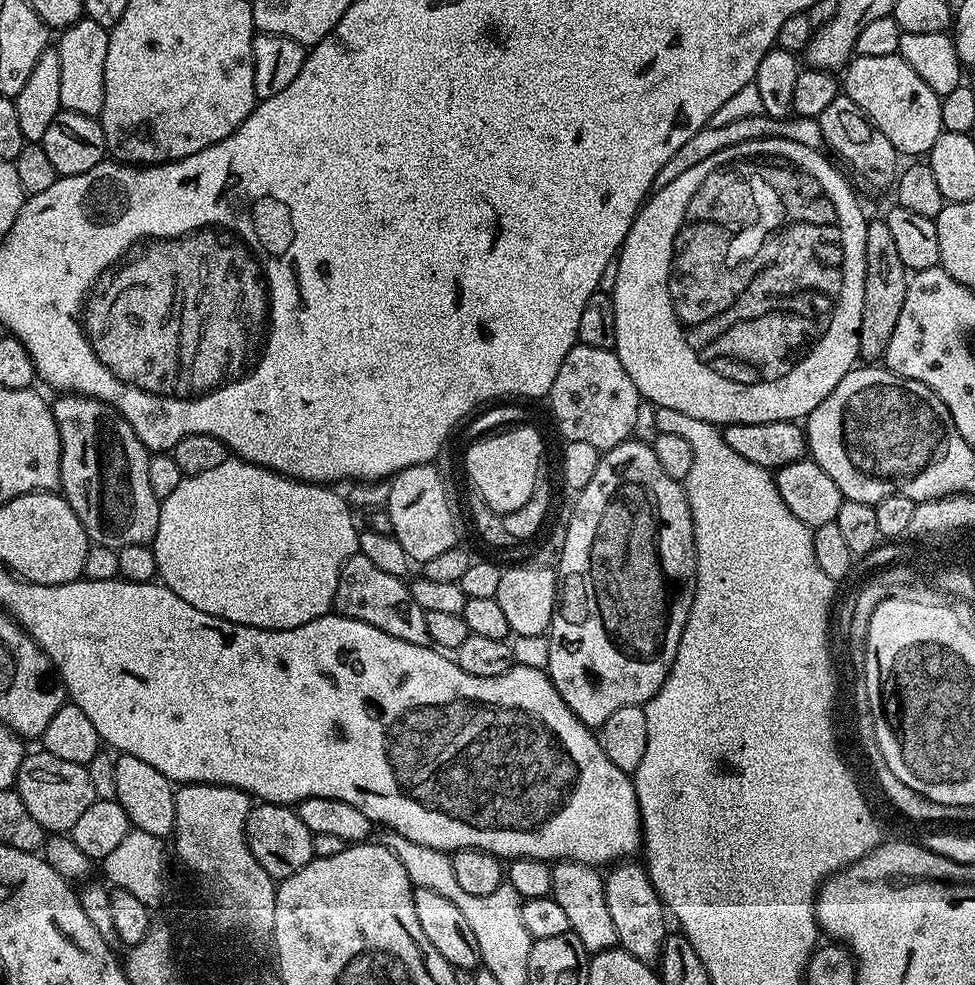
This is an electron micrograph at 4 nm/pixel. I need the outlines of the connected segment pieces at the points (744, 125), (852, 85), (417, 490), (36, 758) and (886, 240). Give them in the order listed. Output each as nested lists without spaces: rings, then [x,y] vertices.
[[[761,114],[750,118],[740,118],[738,122],[728,122],[726,126],[714,126],[709,123],[707,128],[698,130],[698,134],[694,134],[694,138],[689,138],[667,160],[662,166],[662,170],[658,170],[658,174],[654,174],[652,187],[653,189],[658,189],[662,186],[670,186],[670,182],[674,182],[674,178],[679,178],[681,174],[686,174],[686,170],[690,170],[690,166],[698,166],[698,162],[706,162],[706,158],[710,158],[710,154],[718,154],[718,150],[726,150],[730,146],[738,146],[742,142],[754,142],[755,140],[767,140],[769,138],[789,140],[790,142],[798,142],[802,146],[819,149],[822,144],[819,119],[811,116],[793,115],[786,120],[775,120]]]
[[[899,54],[882,58],[853,55],[842,72],[842,92],[864,111],[874,127],[890,138],[890,146],[894,146],[901,157],[923,157],[931,152],[944,131],[940,97],[906,66]]]
[[[435,463],[410,466],[397,472],[388,484],[386,509],[393,523],[392,535],[402,542],[402,550],[414,562],[435,558],[446,550],[457,547],[456,520],[452,517],[452,504],[448,501],[448,488],[440,477]]]
[[[43,750],[29,751],[25,755],[22,766],[18,766],[14,791],[22,798],[26,810],[30,810],[38,824],[50,834],[69,833],[82,818],[83,811],[96,800],[85,765],[63,761]]]
[[[869,219],[866,230],[866,286],[862,306],[862,326],[858,338],[860,354],[865,361],[879,361],[884,355],[886,346],[890,346],[898,314],[902,314],[902,302],[906,302],[909,279],[910,273],[898,254],[887,219]]]

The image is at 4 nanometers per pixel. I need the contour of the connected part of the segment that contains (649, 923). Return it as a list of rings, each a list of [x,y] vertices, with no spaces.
[[[617,862],[607,869],[604,876],[604,897],[610,910],[610,918],[614,922],[617,945],[634,958],[640,959],[642,963],[652,966],[659,961],[664,940],[670,931],[670,924],[666,919],[664,902],[650,882],[647,867],[640,862],[632,863],[636,862]]]

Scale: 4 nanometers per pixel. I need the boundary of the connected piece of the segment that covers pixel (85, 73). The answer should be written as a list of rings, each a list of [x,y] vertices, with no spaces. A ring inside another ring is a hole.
[[[82,18],[76,24],[59,33],[60,44],[55,45],[62,62],[62,93],[60,107],[65,112],[77,112],[83,116],[99,117],[104,105],[104,71],[109,29],[98,26],[98,22]]]

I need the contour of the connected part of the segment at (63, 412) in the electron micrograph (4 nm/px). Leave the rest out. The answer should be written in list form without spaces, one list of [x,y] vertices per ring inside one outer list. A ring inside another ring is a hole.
[[[75,394],[57,395],[50,407],[60,431],[60,487],[74,514],[82,522],[89,541],[107,548],[121,549],[135,544],[151,545],[158,530],[162,501],[150,490],[149,450],[138,438],[134,426],[108,400]]]

